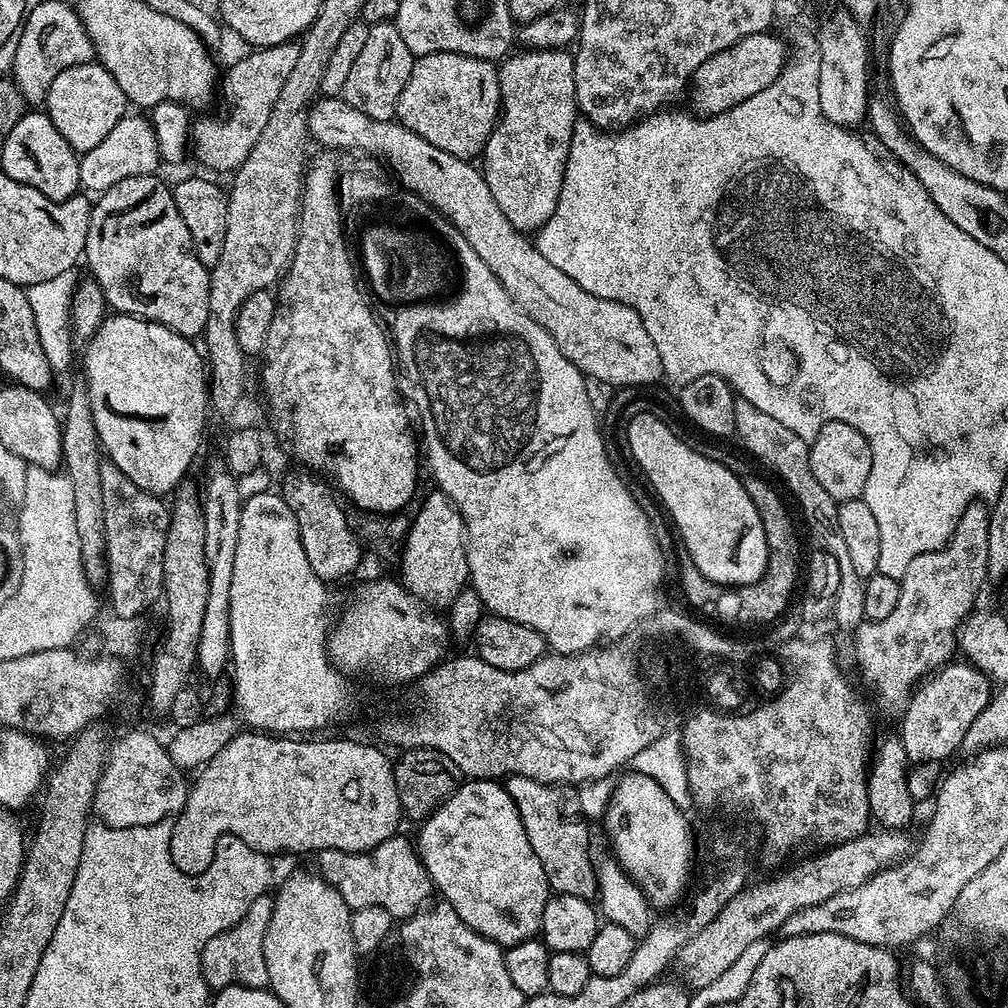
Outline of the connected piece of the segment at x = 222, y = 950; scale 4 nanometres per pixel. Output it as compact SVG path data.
M271 895L259 896L246 910L246 914L234 927L220 932L210 942L206 942L200 959L200 971L209 989L229 988L232 984L241 984L247 988L268 988L268 971L264 957L264 939L268 923L272 917L274 900Z

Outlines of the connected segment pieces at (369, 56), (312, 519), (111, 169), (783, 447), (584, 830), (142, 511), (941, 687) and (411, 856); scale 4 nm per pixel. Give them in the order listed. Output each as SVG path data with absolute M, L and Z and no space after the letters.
M395 23L374 24L369 27L368 37L362 45L362 51L350 69L346 78L342 98L354 106L354 110L362 110L362 114L370 114L370 118L391 120L395 117L398 98L402 98L402 90L406 90L406 82L410 78L413 54L410 46L402 42L402 34L398 34Z
M308 470L299 471L285 478L282 487L284 501L296 515L302 546L306 550L306 558L310 558L310 570L314 570L314 574L318 574L322 581L340 580L359 566L361 542L346 522L345 509L340 508L339 502L332 497L333 489L319 475Z
M126 114L98 146L81 155L79 178L85 191L99 194L122 182L123 178L153 175L158 170L162 159L151 121L142 114L132 115Z
M737 399L734 406L734 422L736 423L735 435L740 436L745 450L753 452L770 471L777 472L781 482L788 487L787 495L789 497L792 495L800 503L805 522L812 527L813 534L820 539L819 547L825 552L834 554L836 544L846 544L838 530L840 504L834 498L830 498L830 494L818 482L818 478L814 478L814 470L810 470L809 441L798 438L794 430L782 426L782 422L770 418L770 414L762 414L758 406L742 399Z
M521 776L507 777L506 787L522 818L530 847L546 870L549 889L561 896L595 901L596 865L588 849L588 828L580 821L580 796L576 793L579 791L571 784L543 784Z
M111 462L101 463L101 478L102 478L102 495L103 495L103 509L105 510L105 542L106 542L106 561L107 561L107 579L106 587L108 586L108 600L110 609L116 615L122 618L134 618L136 615L142 615L149 611L148 607L151 604L161 603L164 596L164 555L166 554L166 538L170 530L170 522L172 521L172 514L169 505L165 503L161 497L150 494L146 490L142 490L138 486L134 486L134 482L130 482L130 478L126 478L126 474L122 474L122 470Z
M949 662L939 669L935 674L929 675L913 691L910 699L907 701L906 707L903 709L904 721L900 724L900 732L898 738L904 744L904 749L912 764L921 764L922 762L930 762L938 760L947 761L947 756L959 749L962 738L966 738L966 730L970 730L974 718L978 718L978 714L982 714L982 710L988 705L990 699L990 681L988 677L973 668L967 662Z
M403 834L391 836L378 847L371 848L369 852L339 852L333 848L325 848L319 856L319 873L329 884L337 888L346 906L353 910L362 906L382 906L382 910L386 910L393 918L407 918L421 911L429 903L428 895L433 895L434 892L434 885L428 876L426 866L420 860L417 845L413 841L411 844Z

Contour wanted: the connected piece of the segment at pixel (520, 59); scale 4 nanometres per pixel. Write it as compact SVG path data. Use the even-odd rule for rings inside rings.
M554 48L520 50L517 53L517 56L509 55L498 68L501 109L482 153L482 171L486 186L490 186L490 194L494 194L494 202L498 202L498 210L506 214L516 231L532 234L552 217L560 191L564 189L564 171L572 145L574 122L578 119L574 56L571 51Z

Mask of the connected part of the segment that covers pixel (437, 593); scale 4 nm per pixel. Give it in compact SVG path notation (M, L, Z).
M432 490L425 498L420 513L411 517L408 541L404 543L404 555L400 557L398 567L398 576L404 587L436 610L444 610L452 605L454 598L458 598L458 594L469 583L464 519L443 492Z

